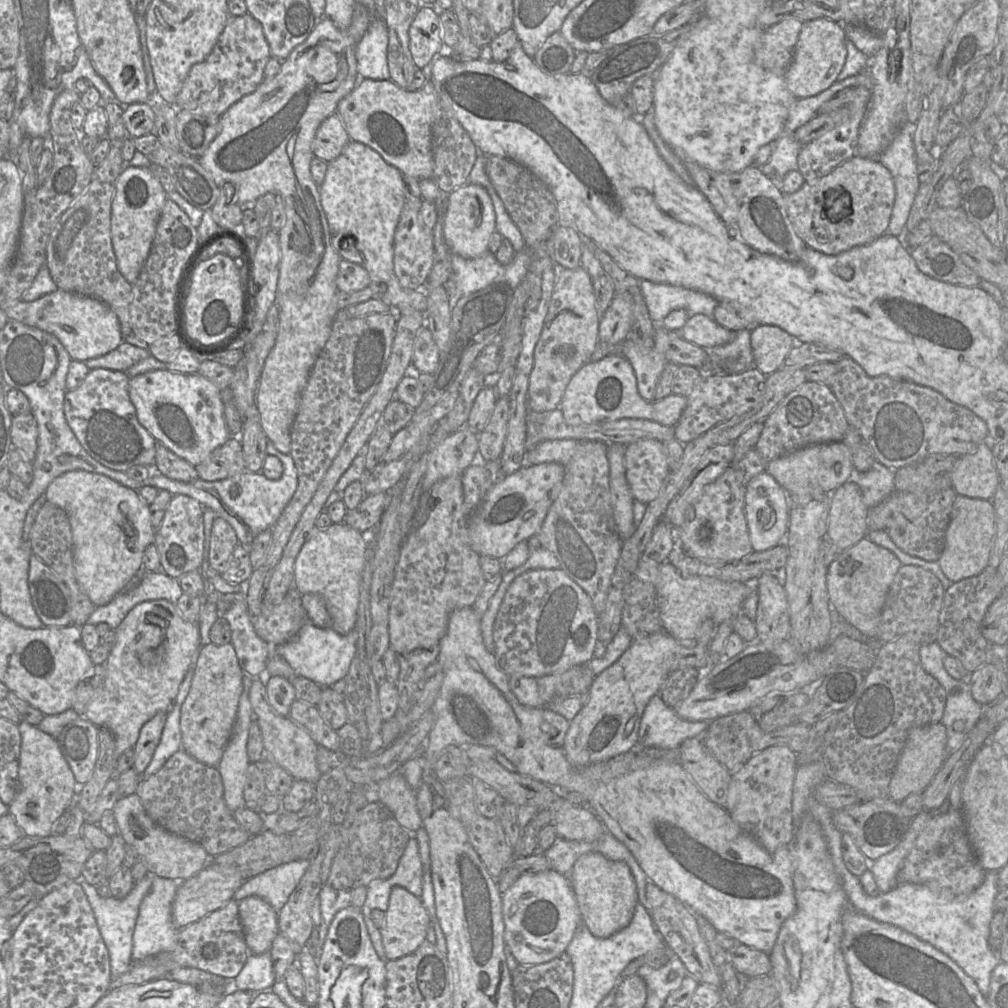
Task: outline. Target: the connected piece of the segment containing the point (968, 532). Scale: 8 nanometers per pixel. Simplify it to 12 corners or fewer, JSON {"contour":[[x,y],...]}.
{"contour":[[957,495],[937,563],[953,583],[981,573],[991,500]]}

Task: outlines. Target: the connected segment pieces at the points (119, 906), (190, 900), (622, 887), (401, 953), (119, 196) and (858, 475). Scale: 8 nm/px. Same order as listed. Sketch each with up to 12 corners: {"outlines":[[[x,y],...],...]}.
{"outlines":[[[154,876],[121,899],[79,880],[109,953],[112,980],[132,965],[133,933]],[[209,865],[179,882],[177,928],[220,909],[246,881]],[[581,855],[569,873],[581,922],[597,938],[629,925],[629,866]],[[395,886],[379,930],[385,960],[414,953],[430,918]],[[148,167],[116,180],[111,240],[133,284],[167,193]],[[875,461],[850,480],[872,508],[895,491],[894,470]]]}

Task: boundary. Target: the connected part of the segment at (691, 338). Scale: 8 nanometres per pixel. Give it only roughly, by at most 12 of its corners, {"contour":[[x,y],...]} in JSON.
{"contour":[[703,314],[689,316],[682,338],[704,349],[734,333]]}

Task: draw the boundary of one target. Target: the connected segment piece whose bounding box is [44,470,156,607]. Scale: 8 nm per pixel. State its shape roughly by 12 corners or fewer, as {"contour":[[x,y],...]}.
{"contour":[[85,470],[44,492],[63,509],[75,577],[95,607],[154,543],[138,490]]}

